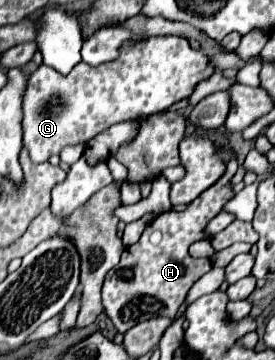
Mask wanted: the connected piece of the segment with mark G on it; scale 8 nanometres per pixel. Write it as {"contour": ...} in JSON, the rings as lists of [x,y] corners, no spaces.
{"contour":[[[151,36],[143,42],[125,44],[117,60],[101,66],[89,66],[81,62],[69,72],[69,76],[61,76],[47,66],[39,66],[29,76],[29,86],[23,96],[23,146],[29,150],[33,162],[47,162],[51,154],[59,154],[69,144],[89,142],[111,124],[119,124],[141,114],[151,116],[155,112],[171,108],[181,100],[187,100],[187,96],[191,96],[191,92],[195,90],[195,84],[207,80],[207,76],[211,76],[213,72],[215,66],[209,64],[204,51],[194,50],[181,36]]]}

